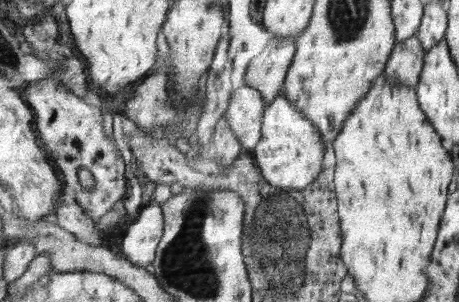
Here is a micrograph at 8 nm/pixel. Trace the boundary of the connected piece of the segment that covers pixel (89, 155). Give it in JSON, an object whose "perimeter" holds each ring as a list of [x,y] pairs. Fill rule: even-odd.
{"perimeter":[[[56,77],[34,82],[24,88],[27,101],[38,116],[35,120],[38,120],[36,128],[40,140],[60,172],[64,185],[74,189],[77,194],[76,202],[85,209],[87,216],[95,222],[100,221],[118,202],[126,199],[125,144],[106,136],[104,116],[100,108],[70,92]],[[84,169],[94,174],[96,187],[93,189],[86,189],[80,183],[79,174]]]}

